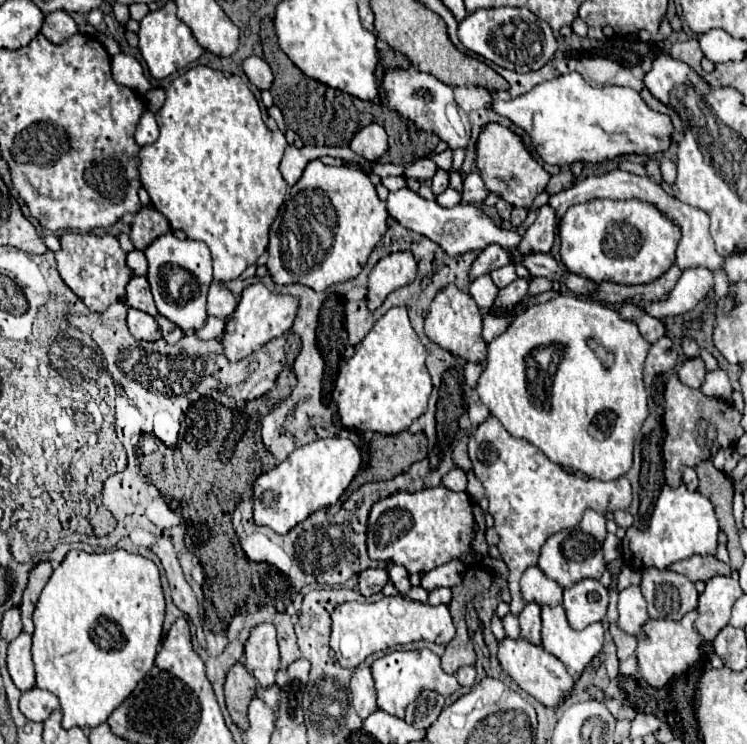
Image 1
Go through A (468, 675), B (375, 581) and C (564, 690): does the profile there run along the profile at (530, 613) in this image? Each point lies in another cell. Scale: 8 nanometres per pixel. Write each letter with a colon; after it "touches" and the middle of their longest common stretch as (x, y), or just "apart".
A: apart
B: apart
C: touches (529, 640)

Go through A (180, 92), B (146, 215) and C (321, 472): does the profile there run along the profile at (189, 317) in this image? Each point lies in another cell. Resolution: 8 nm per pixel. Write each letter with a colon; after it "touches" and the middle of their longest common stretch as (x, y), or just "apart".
A: touches (209, 252)
B: touches (155, 238)
C: apart

